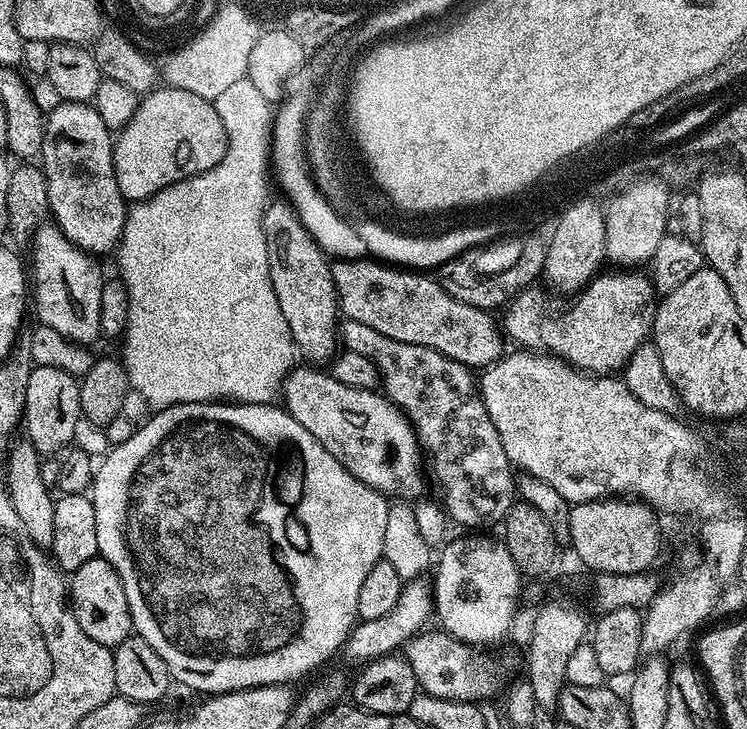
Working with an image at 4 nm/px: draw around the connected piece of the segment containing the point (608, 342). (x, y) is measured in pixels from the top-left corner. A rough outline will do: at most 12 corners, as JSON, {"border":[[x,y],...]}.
{"border":[[604,270],[554,308],[525,288],[507,339],[582,372],[619,373],[651,337],[643,271]]}

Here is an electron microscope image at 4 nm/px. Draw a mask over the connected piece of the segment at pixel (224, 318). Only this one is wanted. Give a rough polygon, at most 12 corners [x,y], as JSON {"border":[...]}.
{"border":[[273,105],[128,209],[122,363],[152,410],[272,404],[298,360],[264,233]]}

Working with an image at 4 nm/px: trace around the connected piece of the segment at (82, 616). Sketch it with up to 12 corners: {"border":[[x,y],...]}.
{"border":[[103,558],[70,576],[70,607],[94,642],[133,635],[122,578]]}

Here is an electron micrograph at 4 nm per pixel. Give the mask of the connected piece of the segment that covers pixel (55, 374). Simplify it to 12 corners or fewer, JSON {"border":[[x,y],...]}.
{"border":[[33,367],[26,439],[60,454],[82,420],[80,380]]}

